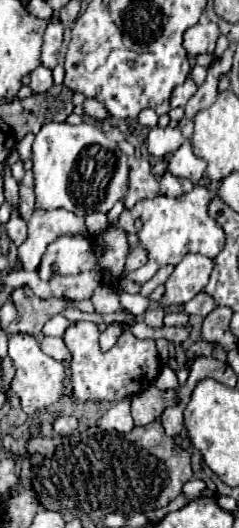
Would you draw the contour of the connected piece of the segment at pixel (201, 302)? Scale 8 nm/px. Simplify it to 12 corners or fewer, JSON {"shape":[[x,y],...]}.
{"shape":[[198,293],[184,305],[188,315],[206,317],[214,307],[210,295]]}

